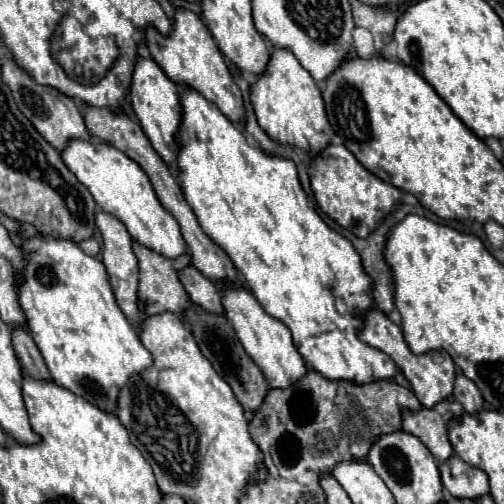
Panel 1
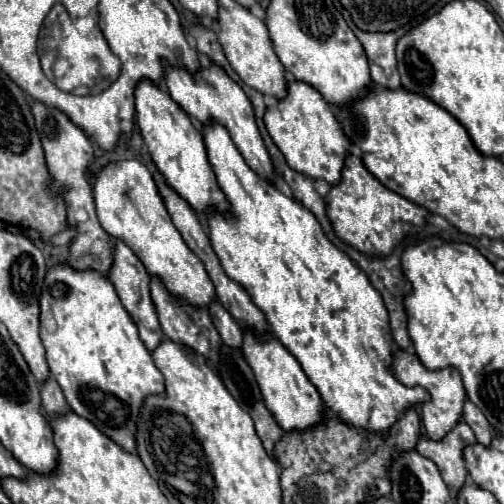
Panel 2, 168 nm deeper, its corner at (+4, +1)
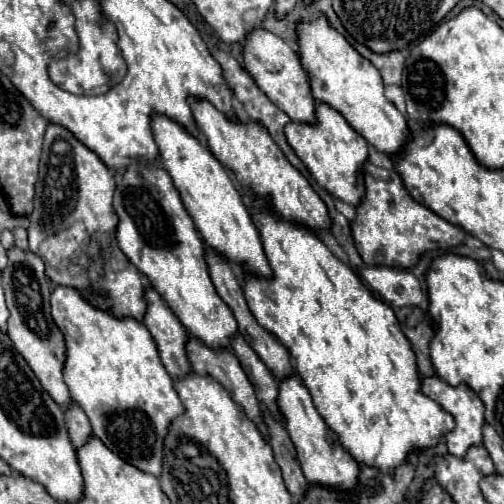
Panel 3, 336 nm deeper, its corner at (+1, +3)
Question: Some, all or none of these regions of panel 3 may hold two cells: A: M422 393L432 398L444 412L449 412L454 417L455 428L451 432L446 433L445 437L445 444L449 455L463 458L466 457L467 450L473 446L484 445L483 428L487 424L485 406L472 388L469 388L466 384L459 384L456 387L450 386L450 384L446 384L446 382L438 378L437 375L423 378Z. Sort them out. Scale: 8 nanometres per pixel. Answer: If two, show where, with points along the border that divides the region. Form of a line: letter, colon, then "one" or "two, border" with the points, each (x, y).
A: one

